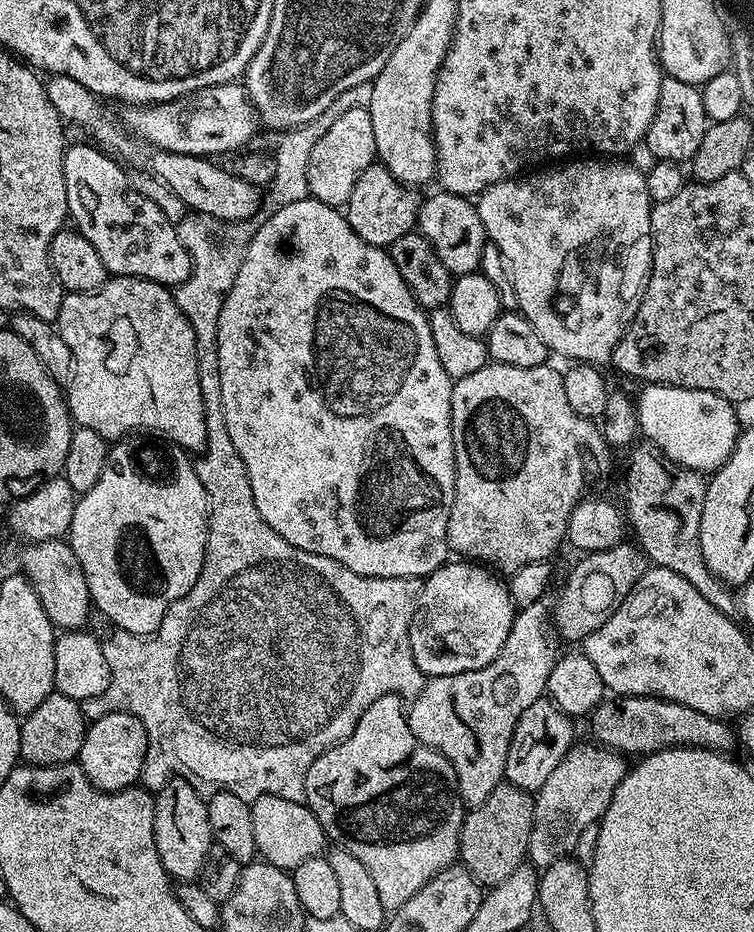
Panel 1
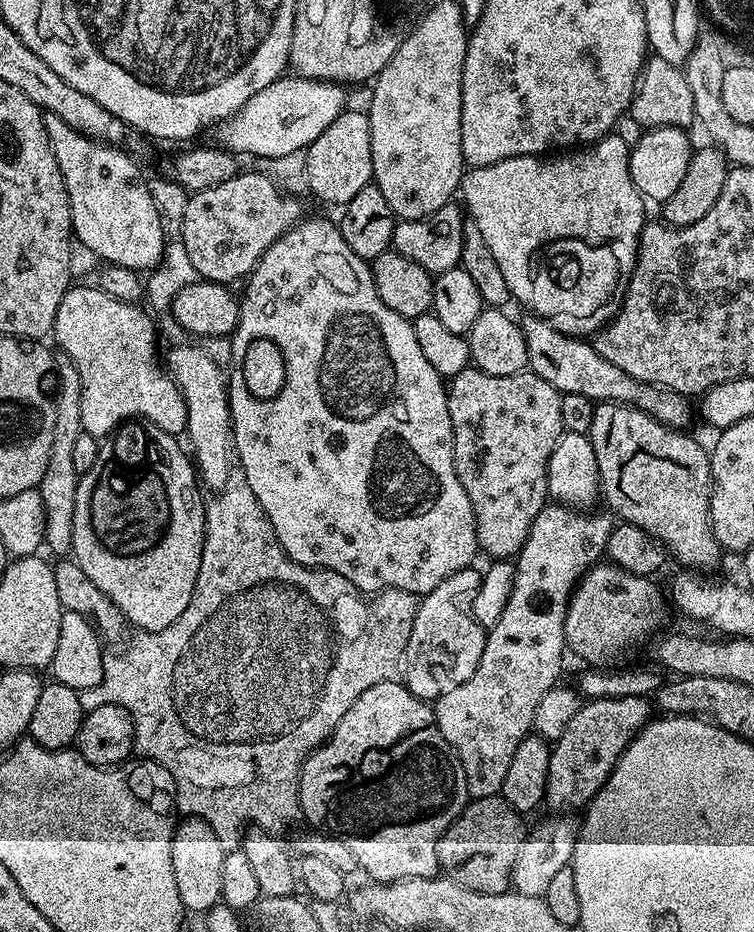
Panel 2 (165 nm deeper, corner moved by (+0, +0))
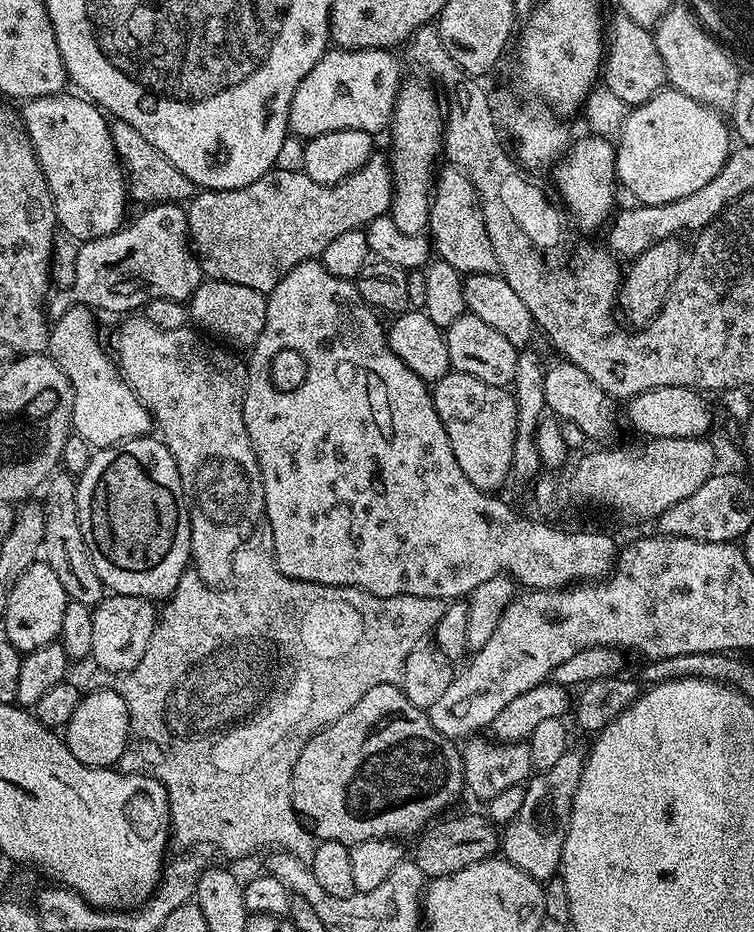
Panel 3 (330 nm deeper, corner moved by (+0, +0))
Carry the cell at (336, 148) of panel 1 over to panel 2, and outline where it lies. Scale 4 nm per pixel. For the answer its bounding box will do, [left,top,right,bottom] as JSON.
[306,110,373,206]

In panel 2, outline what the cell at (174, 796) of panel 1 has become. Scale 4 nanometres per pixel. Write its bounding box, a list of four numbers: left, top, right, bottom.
[172,815,226,914]

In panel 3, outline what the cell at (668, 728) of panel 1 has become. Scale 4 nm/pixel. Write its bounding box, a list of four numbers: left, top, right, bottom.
[498,750,584,882]

